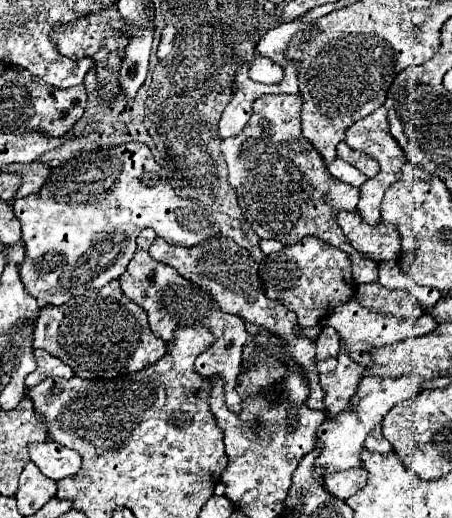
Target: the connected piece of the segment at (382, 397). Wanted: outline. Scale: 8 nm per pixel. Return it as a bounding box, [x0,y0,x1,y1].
[315,374,423,476]

